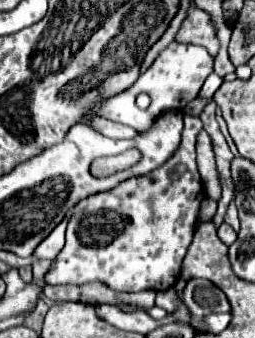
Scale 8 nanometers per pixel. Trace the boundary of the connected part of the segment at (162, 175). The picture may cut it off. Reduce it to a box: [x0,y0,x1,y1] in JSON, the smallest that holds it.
[44,114,204,292]

